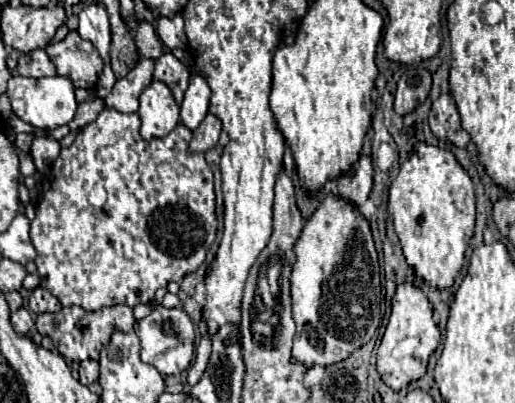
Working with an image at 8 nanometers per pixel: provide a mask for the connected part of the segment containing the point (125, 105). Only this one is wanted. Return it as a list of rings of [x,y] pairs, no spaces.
[[[141,59],[127,77],[119,79],[105,99],[107,107],[113,107],[121,113],[135,113],[139,107],[141,91],[153,81],[153,59]]]

